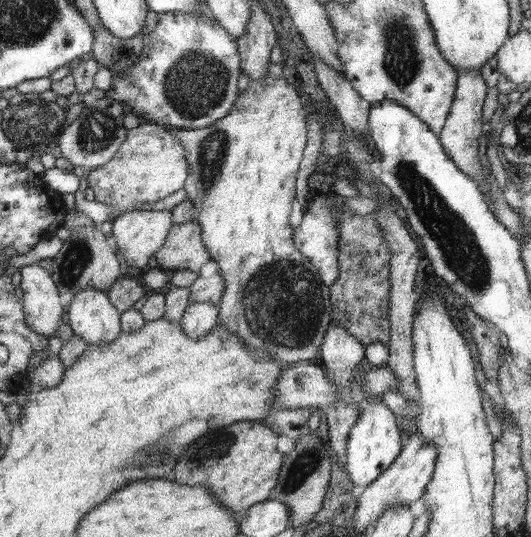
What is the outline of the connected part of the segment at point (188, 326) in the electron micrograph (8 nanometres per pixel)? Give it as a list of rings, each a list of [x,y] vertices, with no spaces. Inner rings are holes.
[[[193,302],[187,305],[180,325],[189,338],[201,338],[218,324],[219,309],[210,302]]]

